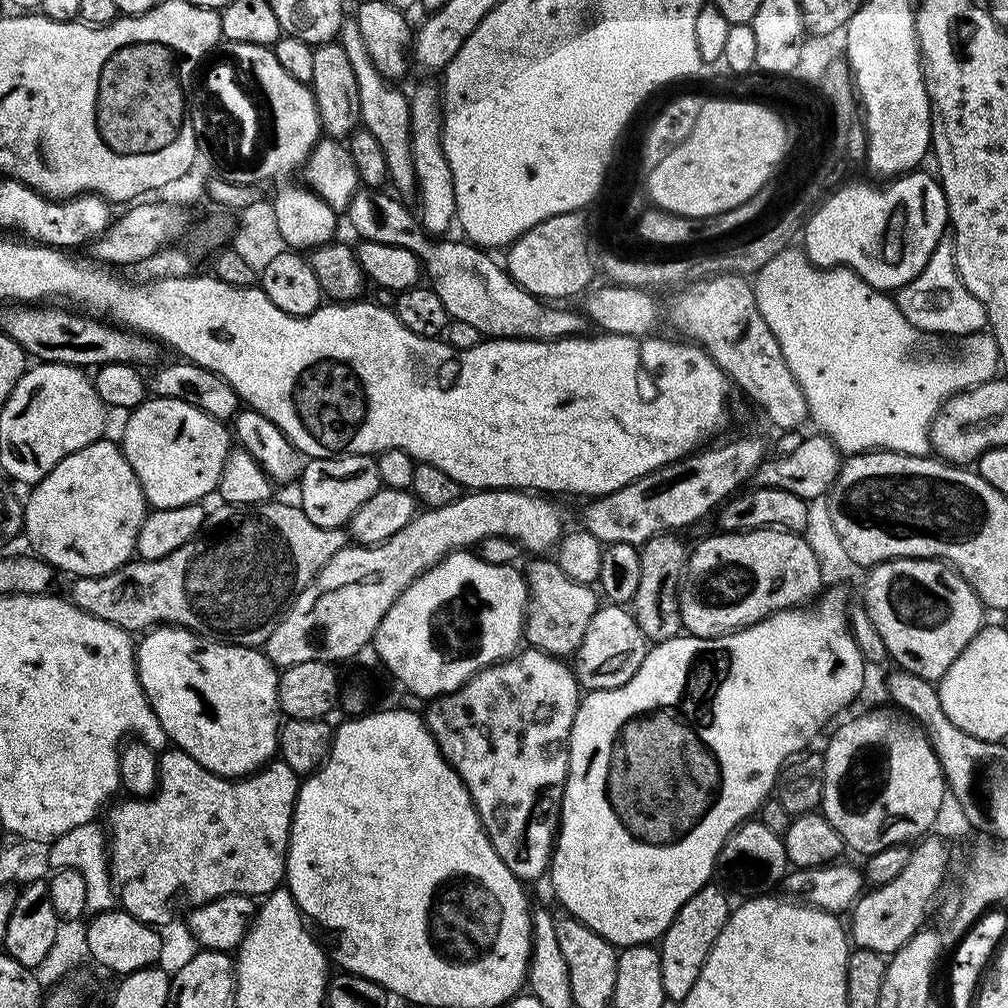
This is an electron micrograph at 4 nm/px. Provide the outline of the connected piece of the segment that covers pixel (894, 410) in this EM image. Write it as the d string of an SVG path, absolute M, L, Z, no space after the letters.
M788 246L776 257L766 262L764 266L754 276L754 289L756 293L757 308L761 312L762 318L769 324L770 330L777 339L778 346L781 347L785 356L786 366L789 367L798 386L805 392L808 403L811 423L817 424L819 431L827 436L841 453L855 454L858 452L901 452L911 456L926 456L932 448L931 426L945 400L949 396L954 396L959 392L968 391L978 384L984 384L987 380L997 379L996 368L1001 367L1000 351L996 348L996 341L988 334L969 335L960 360L943 360L940 356L924 356L919 360L916 357L916 336L917 328L901 314L895 299L887 291L870 287L857 272L851 268L843 266L817 266L809 260L807 255L799 247Z

